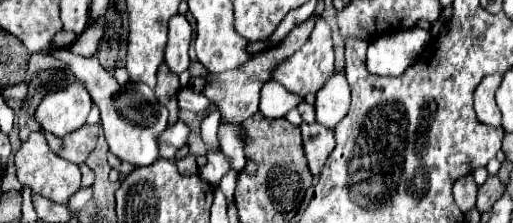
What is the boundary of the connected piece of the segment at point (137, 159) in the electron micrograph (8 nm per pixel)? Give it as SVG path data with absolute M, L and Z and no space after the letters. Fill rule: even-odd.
M50 49L52 57L68 63L80 83L86 85L88 93L92 95L94 103L100 109L100 123L104 129L104 139L108 143L108 149L126 163L132 163L134 167L146 167L158 159L158 137L166 129L168 111L162 107L156 99L156 93L142 85L142 83L126 83L118 85L116 79L108 69L104 69L96 57L78 57L64 49Z

